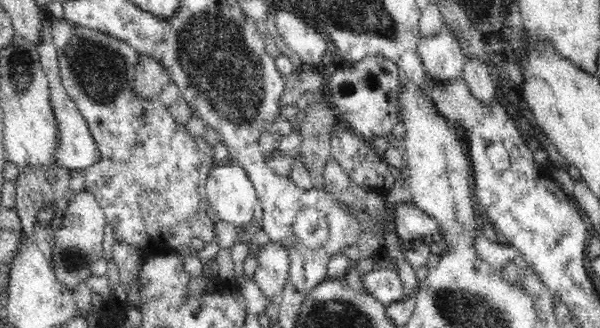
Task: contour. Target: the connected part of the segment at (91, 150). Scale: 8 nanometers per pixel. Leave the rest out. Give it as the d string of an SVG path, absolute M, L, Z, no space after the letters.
M44 17L44 39L43 46L36 47L40 64L44 67L44 72L50 85L50 102L53 103L54 114L57 116L59 131L61 132L61 151L57 155L57 165L64 167L70 172L83 171L85 172L89 167L98 163L100 159L100 150L97 146L97 141L92 135L89 125L83 118L83 115L78 111L76 104L68 95L68 92L62 84L62 78L59 75L59 60L57 58L56 48L54 47L53 37L51 36L50 28L51 18Z

